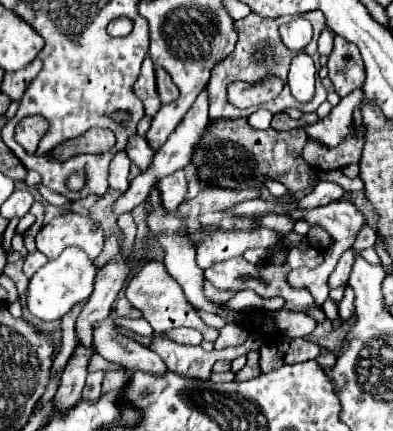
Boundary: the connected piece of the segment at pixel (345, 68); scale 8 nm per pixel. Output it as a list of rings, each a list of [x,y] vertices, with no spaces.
[[[334,36],[334,50],[328,58],[328,78],[334,84],[334,92],[342,98],[360,88],[366,78],[360,50],[340,36]]]

